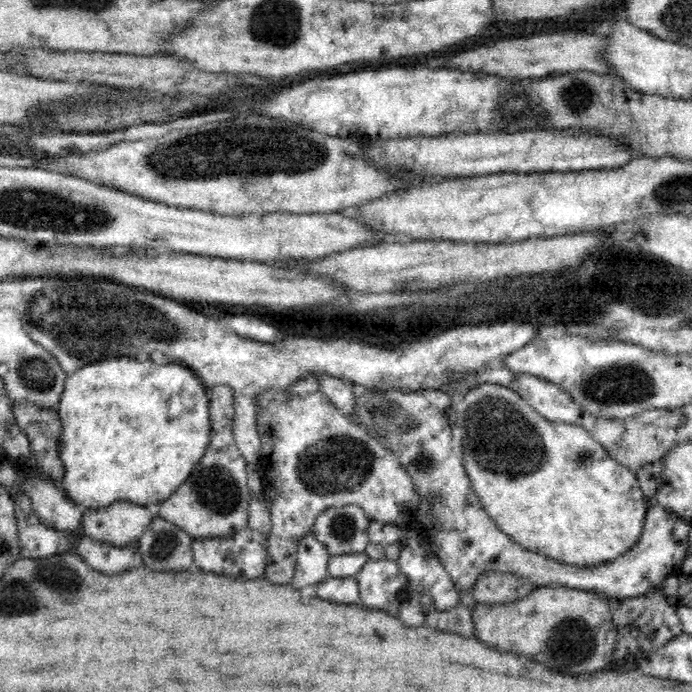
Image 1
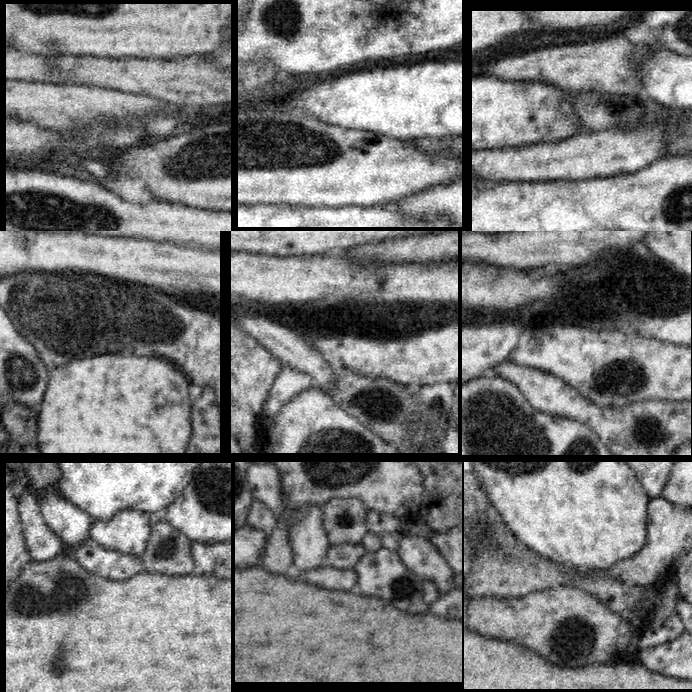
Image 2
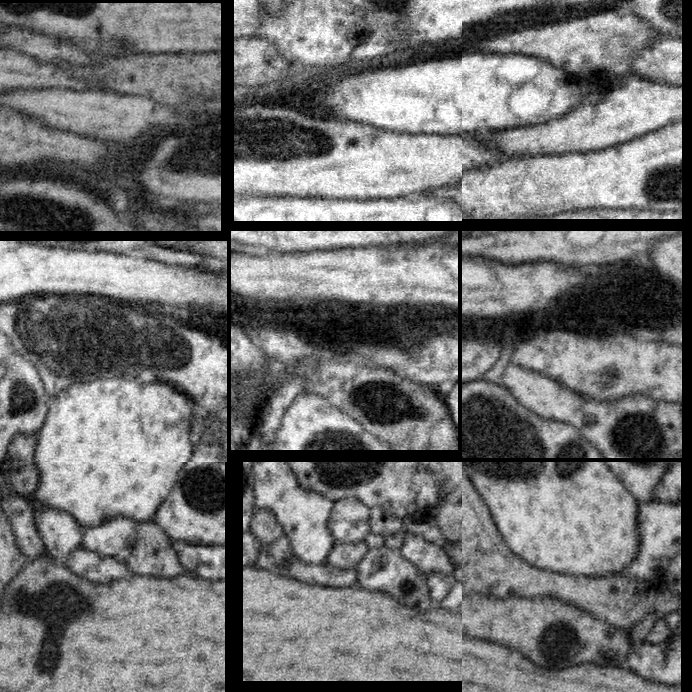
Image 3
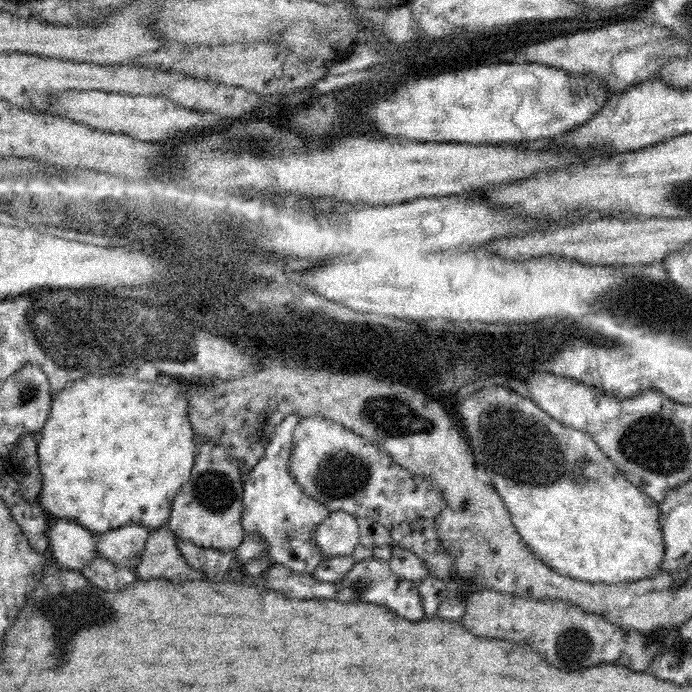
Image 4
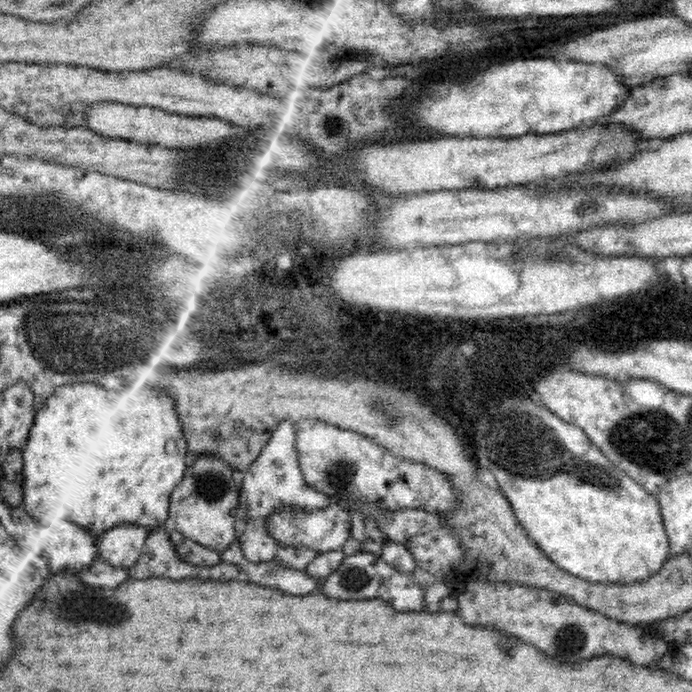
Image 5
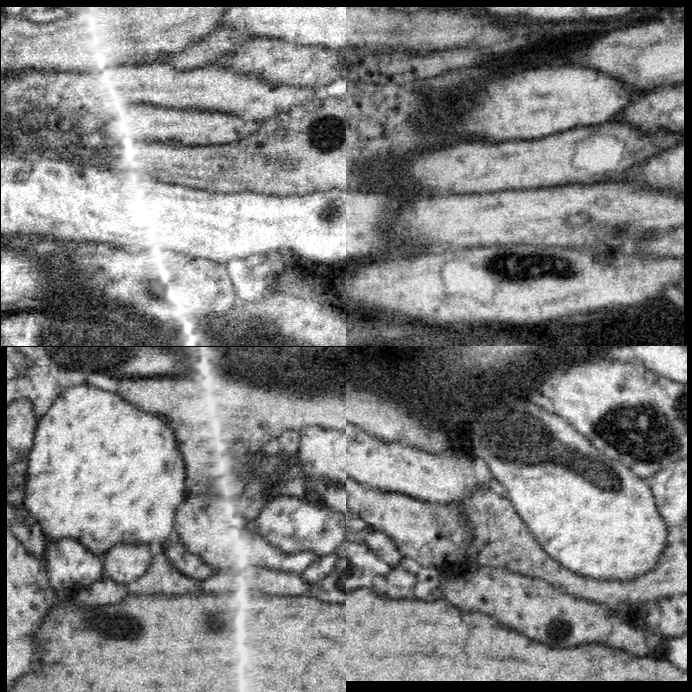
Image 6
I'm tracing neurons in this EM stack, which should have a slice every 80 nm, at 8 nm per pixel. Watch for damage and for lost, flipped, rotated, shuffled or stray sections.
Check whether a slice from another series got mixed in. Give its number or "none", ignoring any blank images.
none

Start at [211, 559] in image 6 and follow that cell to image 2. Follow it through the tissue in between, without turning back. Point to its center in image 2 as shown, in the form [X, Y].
[216, 507]

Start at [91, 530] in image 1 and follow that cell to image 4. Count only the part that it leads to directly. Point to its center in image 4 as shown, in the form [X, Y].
[124, 547]

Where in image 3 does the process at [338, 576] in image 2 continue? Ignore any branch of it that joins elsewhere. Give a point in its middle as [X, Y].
[328, 575]

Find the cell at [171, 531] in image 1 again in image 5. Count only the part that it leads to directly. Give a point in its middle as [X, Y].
[159, 559]

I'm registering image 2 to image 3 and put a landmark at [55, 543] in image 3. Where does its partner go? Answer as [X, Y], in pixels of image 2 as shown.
[66, 544]

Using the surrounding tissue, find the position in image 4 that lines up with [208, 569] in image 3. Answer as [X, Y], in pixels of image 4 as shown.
[219, 570]

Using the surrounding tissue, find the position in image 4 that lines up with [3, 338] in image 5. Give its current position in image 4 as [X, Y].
[11, 334]

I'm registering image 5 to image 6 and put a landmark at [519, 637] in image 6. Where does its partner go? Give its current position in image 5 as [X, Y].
[528, 649]

